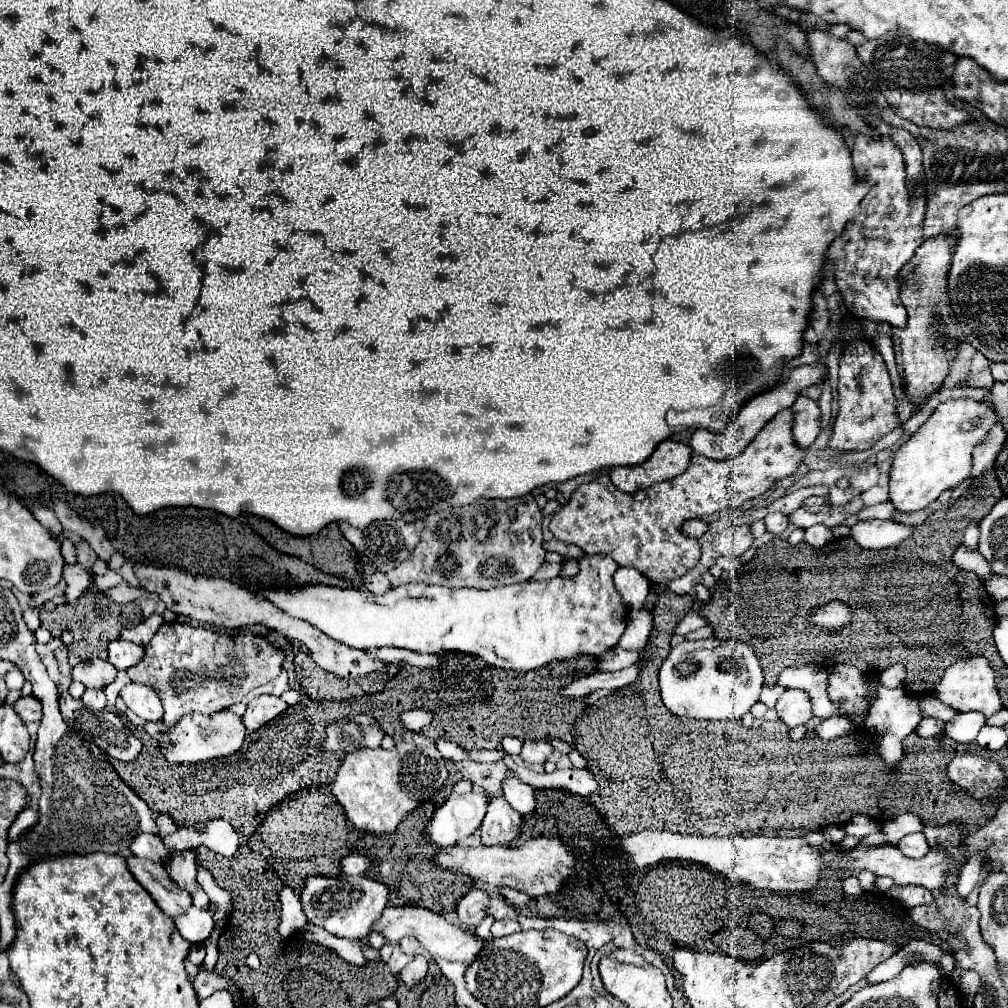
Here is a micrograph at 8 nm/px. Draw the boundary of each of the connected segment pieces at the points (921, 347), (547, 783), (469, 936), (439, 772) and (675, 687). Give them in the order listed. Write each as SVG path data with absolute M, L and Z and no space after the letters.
M945 235L929 239L916 250L913 259L898 274L898 280L899 275L905 275L899 284L900 299L907 311L907 325L905 329L891 327L893 331L891 339L897 369L903 377L903 385L917 399L923 399L927 393L939 387L939 383L947 375L949 361L955 357L957 341L963 339L963 335L959 333L961 329L955 325L955 317L947 297L945 279L951 265L951 253L953 253L953 239L947 239Z
M508 753L503 755L502 761L506 767L513 771L523 783L535 787L535 789L565 789L575 795L591 795L597 791L597 781L589 769L555 769L553 773L533 773L525 767L517 765Z
M387 907L381 915L381 919L373 925L375 931L381 931L387 941L399 941L403 937L417 937L419 943L433 955L433 957L443 957L447 961L461 961L463 965L471 965L473 959L477 959L477 953L481 951L481 945L487 941L481 939L475 933L463 931L459 925L449 923L443 915L433 913L431 909L423 907Z
M405 741L397 743L395 749L391 749L391 751L377 747L377 749L361 749L361 751L347 753L335 775L333 795L335 795L337 803L345 809L345 815L353 823L355 829L367 831L367 833L393 833L409 809L429 801L431 795L435 795L447 781L445 761L443 761L441 753L439 755L437 753L439 751L435 745L417 747L415 743L405 743Z
M733 639L685 641L671 649L661 673L665 707L673 715L691 719L741 719L759 701L763 689L761 665L749 665L749 645Z

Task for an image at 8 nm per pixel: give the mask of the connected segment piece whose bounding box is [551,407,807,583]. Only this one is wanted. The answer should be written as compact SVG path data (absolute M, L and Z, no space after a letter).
M789 407L789 409L783 409L781 413L777 413L777 417L773 417L773 421L769 421L769 425L765 425L765 429L761 429L761 433L755 437L755 441L745 451L741 451L741 455L727 459L727 461L713 461L713 459L705 459L701 455L693 455L687 471L681 473L679 477L675 477L671 481L657 483L649 489L643 489L643 491L637 491L631 495L619 491L611 483L603 483L603 481L583 483L579 489L573 491L569 503L563 505L553 515L551 531L559 541L573 543L573 545L581 547L585 553L607 553L621 567L639 569L653 583L665 583L673 577L681 577L697 565L697 559L701 555L697 539L685 537L681 533L681 523L685 519L699 519L699 517L723 511L727 507L739 507L743 501L763 495L775 481L793 475L803 465L803 455L807 453L807 449L793 445L791 429L793 429L793 411Z

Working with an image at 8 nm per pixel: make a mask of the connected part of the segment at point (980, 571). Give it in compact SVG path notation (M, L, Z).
M965 543L957 545L955 553L953 553L953 563L957 563L961 569L967 569L967 571L975 571L977 575L987 575L991 573L987 561L983 559L983 555L979 551L969 551L965 549Z

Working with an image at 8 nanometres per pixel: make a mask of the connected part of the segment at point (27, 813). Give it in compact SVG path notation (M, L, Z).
M23 809L17 819L13 821L13 825L9 827L9 841L17 841L17 837L21 837L21 833L25 833L25 829L29 829L29 825L33 825L33 821L37 821L37 811L33 809Z

